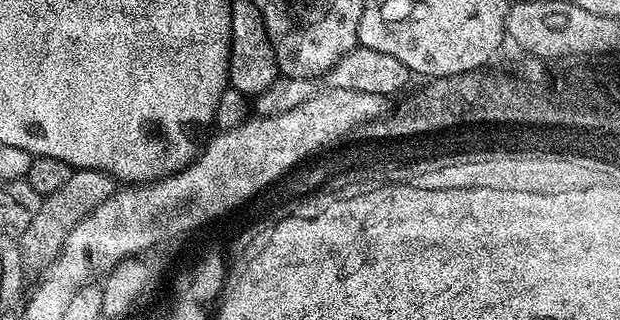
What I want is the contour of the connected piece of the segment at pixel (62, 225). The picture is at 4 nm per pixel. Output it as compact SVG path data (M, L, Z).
M75 169L72 177L68 177L63 187L56 189L57 195L50 199L46 207L42 208L42 213L38 218L33 218L32 225L28 225L27 231L22 234L21 258L30 267L32 265L42 267L41 269L49 268L62 252L64 241L72 233L72 229L76 229L76 225L80 225L80 221L84 221L84 217L88 217L88 213L92 213L98 205L108 201L108 197L112 197L115 190L116 180L107 171Z

